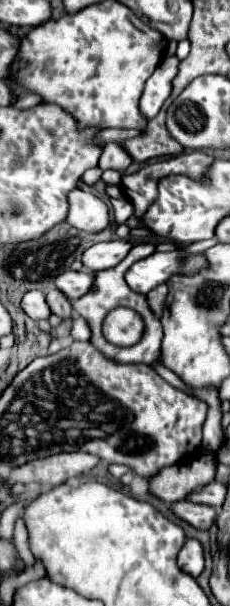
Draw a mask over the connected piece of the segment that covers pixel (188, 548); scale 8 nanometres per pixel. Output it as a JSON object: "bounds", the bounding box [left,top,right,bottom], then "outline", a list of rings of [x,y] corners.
{"bounds":[178,539,204,577],"outline":[[[186,539],[184,547],[178,553],[178,565],[192,577],[198,577],[204,571],[204,549],[200,541]]]}

